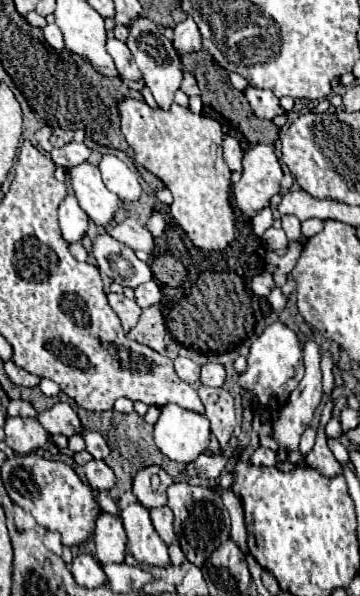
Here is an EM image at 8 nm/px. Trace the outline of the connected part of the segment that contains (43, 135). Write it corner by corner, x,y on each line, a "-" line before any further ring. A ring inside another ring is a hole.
43,126
41,130
37,130
37,134
35,134
35,138
37,138
37,142
39,142
39,146
43,148
43,150
47,150
47,152
51,152
53,150
53,146
51,146
51,142
49,142
49,136
51,136
51,128
49,126

